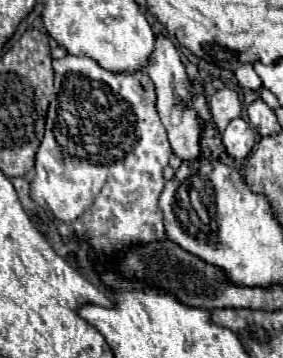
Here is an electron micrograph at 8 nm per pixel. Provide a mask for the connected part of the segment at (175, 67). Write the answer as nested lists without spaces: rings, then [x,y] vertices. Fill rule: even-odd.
[[[164,35],[156,37],[156,49],[154,49],[150,65],[146,67],[146,75],[152,79],[152,83],[156,87],[156,95],[158,95],[156,109],[158,109],[158,115],[162,119],[162,125],[168,131],[168,141],[172,145],[174,155],[178,155],[180,159],[190,159],[190,161],[198,159],[200,157],[200,137],[202,137],[202,131],[200,131],[198,115],[190,107],[190,99],[192,99],[190,81],[188,81],[184,63],[180,59],[180,51]]]

